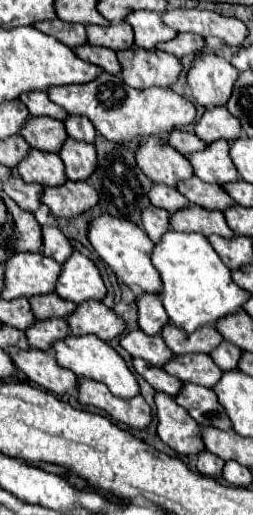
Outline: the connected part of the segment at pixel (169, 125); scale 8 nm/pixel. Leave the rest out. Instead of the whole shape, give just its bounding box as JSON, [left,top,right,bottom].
[48,72,196,142]

